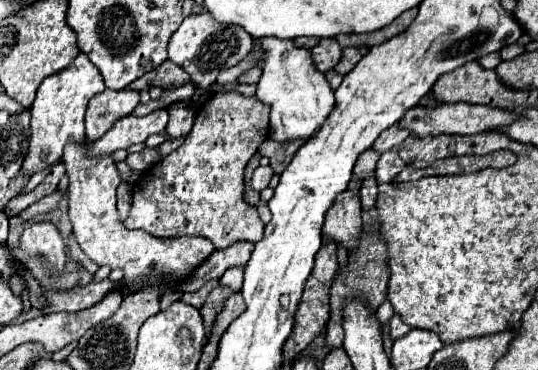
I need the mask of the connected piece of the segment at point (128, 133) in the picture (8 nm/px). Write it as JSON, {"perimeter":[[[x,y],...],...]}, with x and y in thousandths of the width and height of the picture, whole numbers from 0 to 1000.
{"perimeter":[[[299,292],[266,319],[232,314],[232,319],[217,324],[191,373],[165,389],[165,416],[173,427],[199,422],[210,405],[240,400],[243,389],[270,384],[273,368],[281,368],[288,357],[303,357],[307,335],[310,335],[310,297],[299,297]]]}

